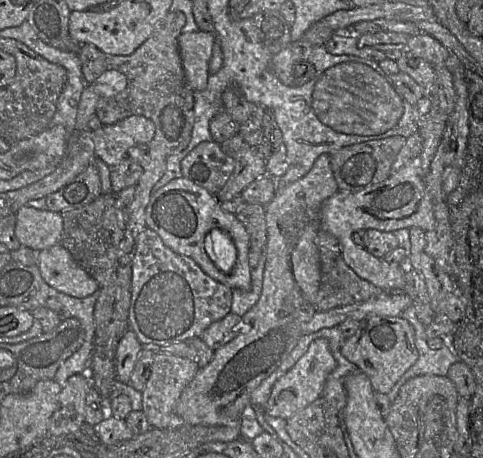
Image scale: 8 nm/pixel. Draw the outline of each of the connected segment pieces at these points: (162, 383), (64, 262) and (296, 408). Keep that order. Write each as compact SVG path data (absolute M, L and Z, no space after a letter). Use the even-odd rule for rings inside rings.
M156 351L151 373L142 394L142 411L152 428L177 427L183 424L176 414L176 405L181 393L200 368L191 360Z
M62 243L40 250L37 266L44 281L59 292L85 298L99 289L98 282L76 263Z
M324 338L314 340L297 363L273 385L266 404L266 414L272 417L289 419L307 407L321 397L325 382L335 367L336 362L328 341Z

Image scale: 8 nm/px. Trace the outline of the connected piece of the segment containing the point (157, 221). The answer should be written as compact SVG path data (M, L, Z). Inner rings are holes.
M180 177L151 196L146 209L146 226L155 231L173 252L192 258L211 278L231 289L247 291L251 288L249 266L250 237L235 214L225 212L218 198L191 180ZM212 229L227 232L237 249L237 260L230 273L222 272L209 256L209 232Z

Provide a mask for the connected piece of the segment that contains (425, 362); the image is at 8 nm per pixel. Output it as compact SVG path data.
M415 336L415 347L418 352L417 361L402 375L398 382L388 393L390 402L397 397L401 387L414 377L422 375L445 376L452 364L460 361L453 346L443 346L440 349L431 349L427 345L427 336Z

